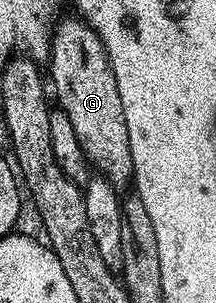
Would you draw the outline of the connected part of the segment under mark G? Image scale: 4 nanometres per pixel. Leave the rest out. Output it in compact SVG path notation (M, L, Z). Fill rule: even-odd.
M79 16L71 17L61 17L52 28L51 50L46 61L50 90L60 101L59 109L74 124L74 136L78 136L91 169L107 178L112 186L121 188L133 181L132 157L112 65L108 63L102 39L91 26Z

